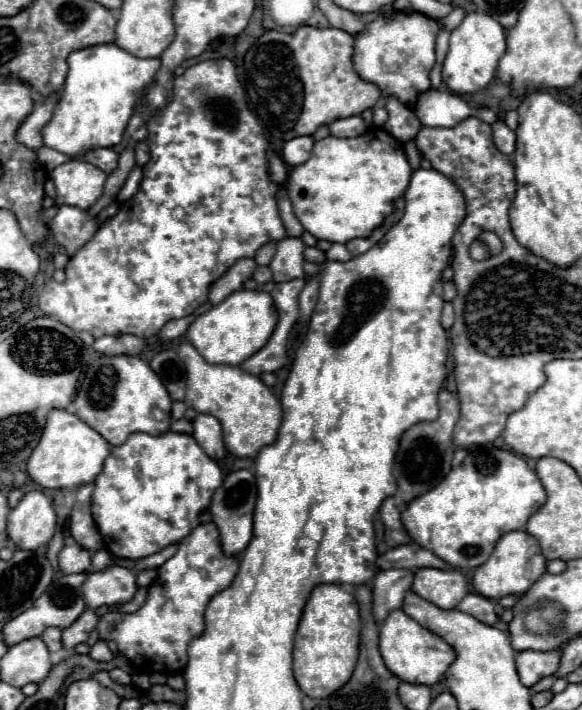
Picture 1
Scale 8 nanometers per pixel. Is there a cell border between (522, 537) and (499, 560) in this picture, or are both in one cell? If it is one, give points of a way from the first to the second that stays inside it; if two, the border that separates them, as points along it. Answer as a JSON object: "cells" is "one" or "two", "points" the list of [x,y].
{"cells":"one","points":[[518,559]]}

